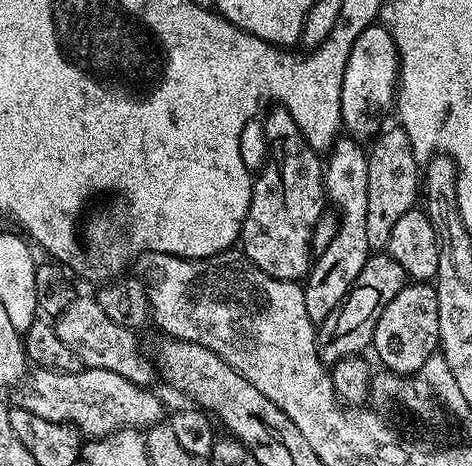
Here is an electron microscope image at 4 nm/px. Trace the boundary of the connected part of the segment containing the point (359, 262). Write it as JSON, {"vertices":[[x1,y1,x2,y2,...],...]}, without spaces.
{"vertices":[[340,135,328,150,323,167,324,191,331,208,338,214,338,220,337,231,330,247,326,247,326,251,319,253,313,260,312,268,302,285,306,299,306,315,310,315,313,323,325,321,331,313,339,309,354,279,358,279,358,271,362,271,370,256,366,243,366,203,370,171,365,146,352,136]]}

